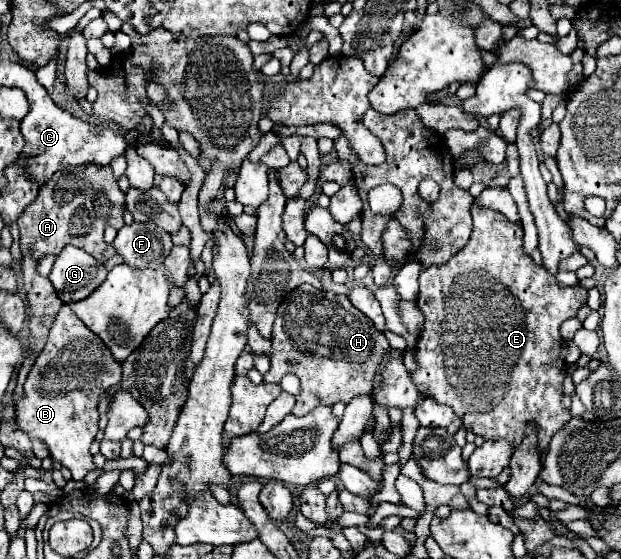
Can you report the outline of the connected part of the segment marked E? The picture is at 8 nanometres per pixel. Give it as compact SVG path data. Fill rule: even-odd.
M472 206L472 218L474 218L474 230L472 230L472 236L468 240L468 244L456 252L456 256L450 258L450 262L446 264L438 264L438 266L428 266L422 270L420 274L420 294L418 294L418 308L422 310L424 314L424 328L416 340L416 350L414 350L414 360L418 364L418 368L414 372L410 372L410 378L412 382L416 384L418 392L422 396L428 396L428 398L434 398L438 404L446 404L454 410L454 414L462 420L464 428L474 432L476 436L482 436L484 440L508 440L514 448L518 448L518 444L524 440L526 436L526 428L530 424L534 424L538 428L538 444L548 444L552 440L552 436L564 428L568 422L570 422L570 412L566 412L560 404L560 398L564 394L562 390L562 380L566 376L566 362L562 360L560 352L562 352L562 334L560 334L560 324L568 318L574 318L580 304L586 302L586 288L582 286L558 286L554 276L544 268L544 266L538 266L524 250L522 250L522 230L512 224L506 216L502 216L502 212L496 212L496 210L488 210L488 208L480 208L480 206Z

